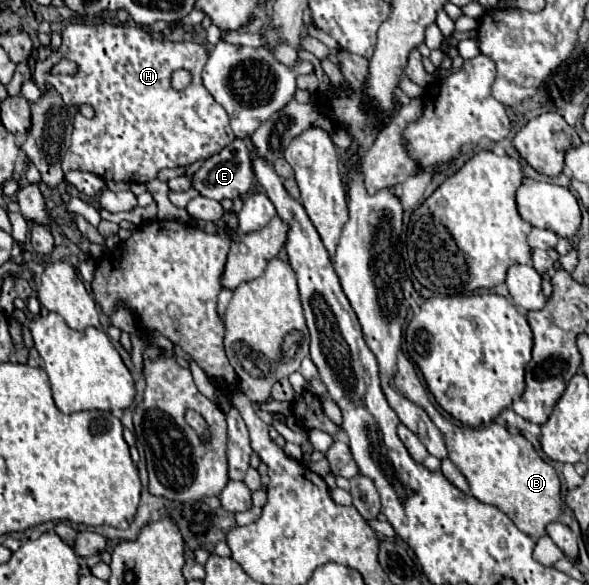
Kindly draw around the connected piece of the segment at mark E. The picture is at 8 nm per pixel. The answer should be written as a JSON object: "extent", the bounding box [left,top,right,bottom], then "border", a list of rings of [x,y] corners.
{"extent":[191,138,253,202],"border":[[[235,138],[191,176],[191,188],[217,202],[245,196],[253,184],[251,156],[245,140]]]}

